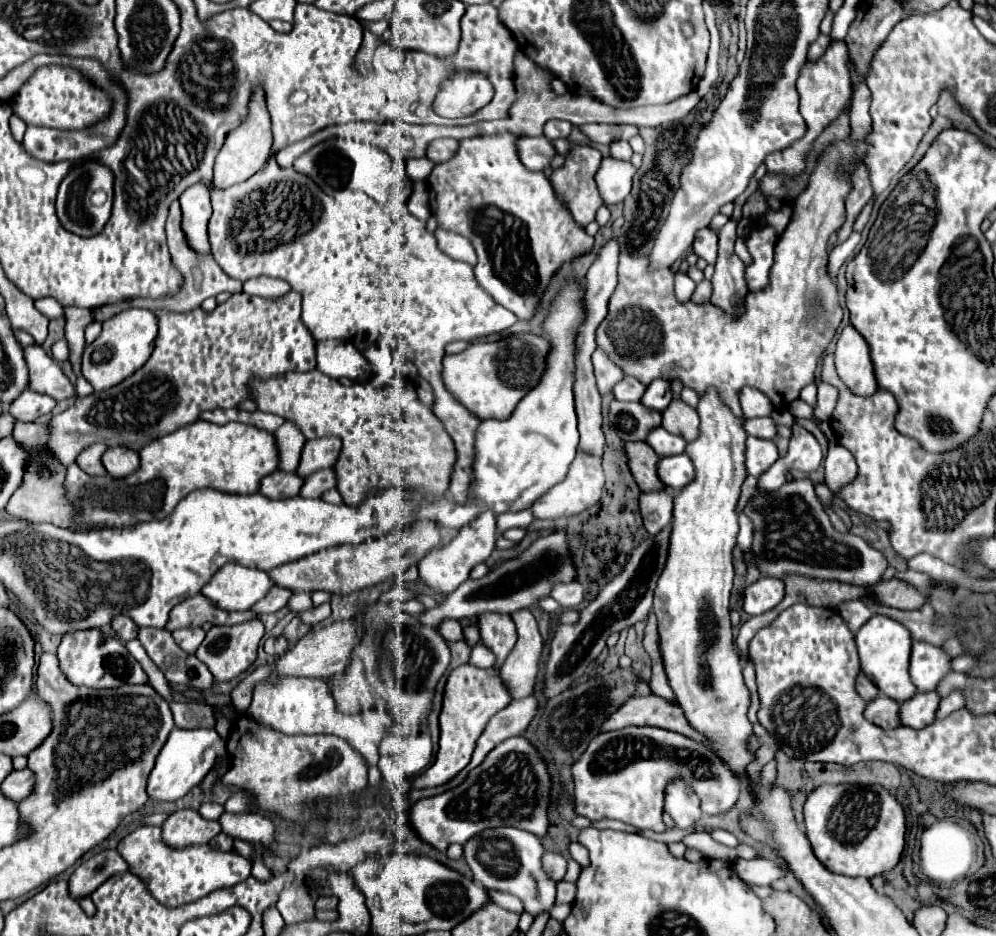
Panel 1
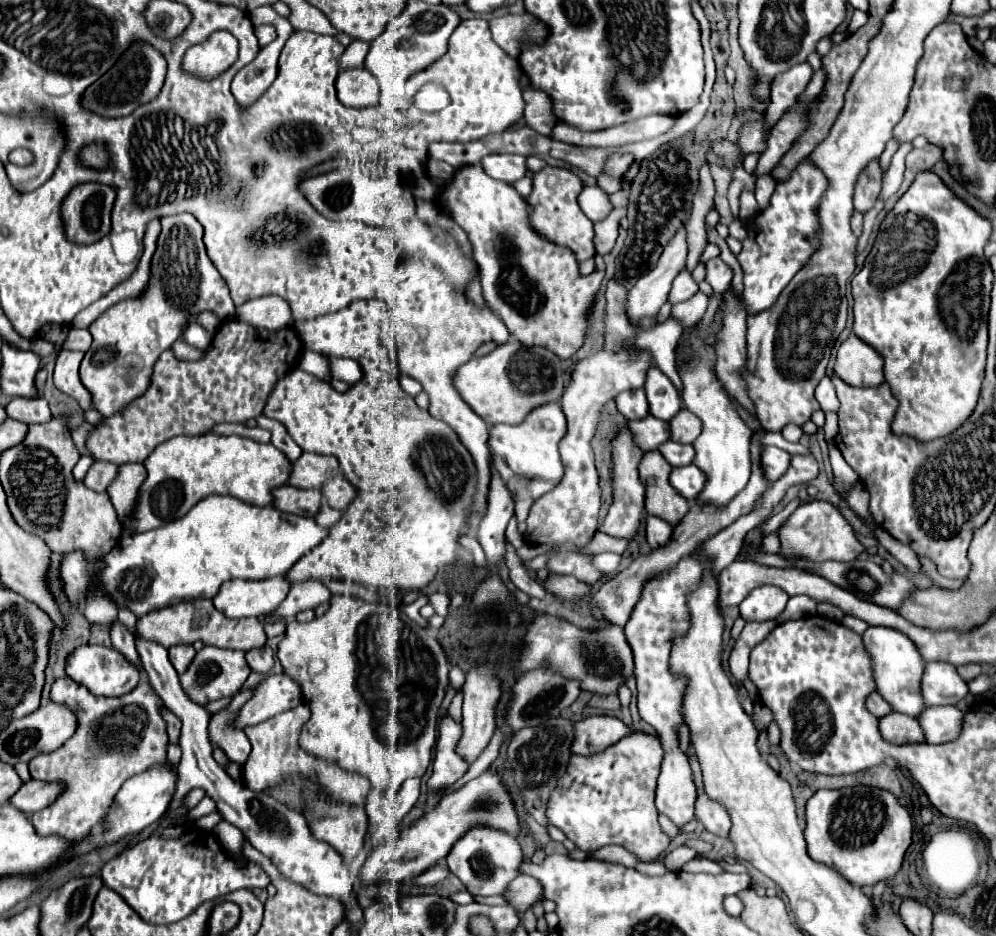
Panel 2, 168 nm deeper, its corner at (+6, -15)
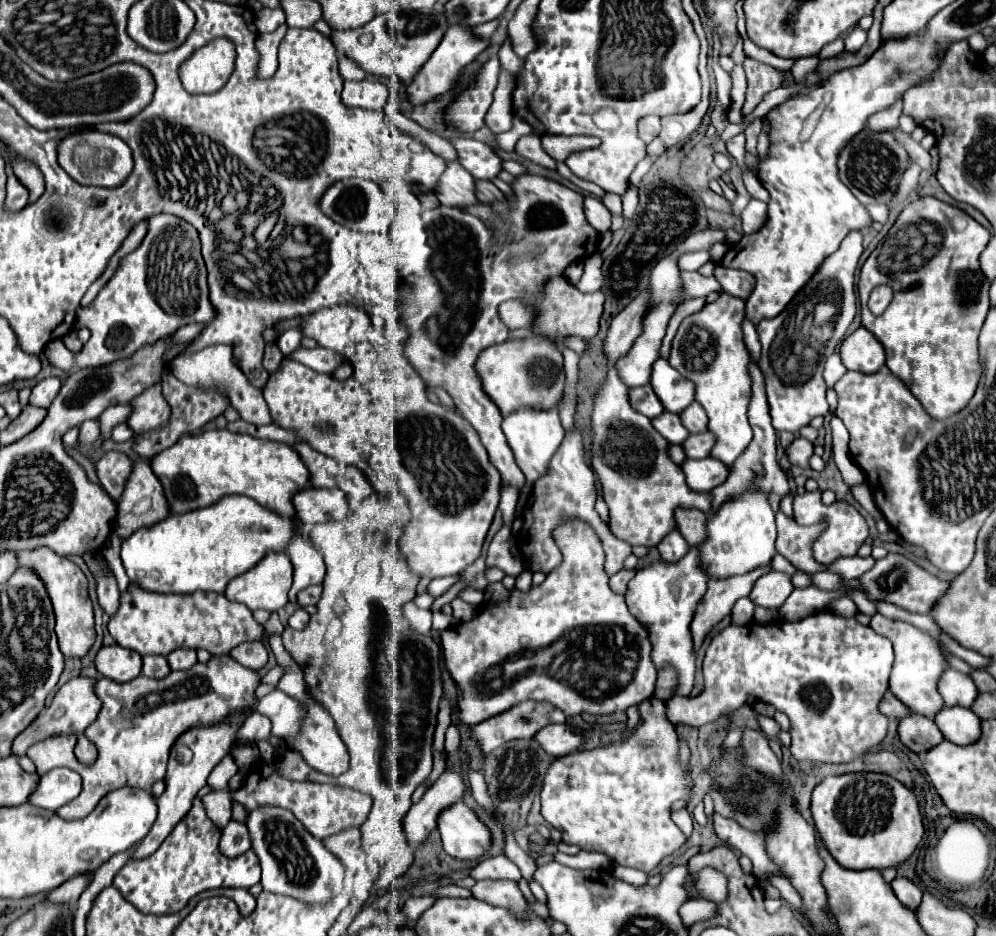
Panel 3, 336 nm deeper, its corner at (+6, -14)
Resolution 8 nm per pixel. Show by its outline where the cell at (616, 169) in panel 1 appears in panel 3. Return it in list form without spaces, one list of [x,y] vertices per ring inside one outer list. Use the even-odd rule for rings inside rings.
[[[586,196],[584,198],[584,214],[586,214],[586,220],[592,224],[592,228],[596,228],[598,232],[606,232],[610,228],[610,212],[602,204],[600,198]]]

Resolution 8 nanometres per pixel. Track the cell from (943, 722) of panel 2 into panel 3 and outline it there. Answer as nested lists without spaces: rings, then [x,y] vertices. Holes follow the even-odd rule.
[[[942,708],[934,722],[944,738],[954,744],[972,744],[980,736],[980,718],[970,708]]]

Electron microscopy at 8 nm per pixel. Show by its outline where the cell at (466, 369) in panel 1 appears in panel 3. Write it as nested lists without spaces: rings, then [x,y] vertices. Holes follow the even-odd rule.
[[[544,336],[506,340],[502,344],[490,346],[478,356],[474,368],[482,382],[482,390],[500,408],[502,416],[508,416],[520,408],[550,410],[560,402],[564,392],[562,352],[556,346],[556,342]]]

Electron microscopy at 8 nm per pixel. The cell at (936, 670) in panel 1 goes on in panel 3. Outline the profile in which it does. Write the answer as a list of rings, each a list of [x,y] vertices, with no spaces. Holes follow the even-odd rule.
[[[954,668],[944,670],[944,674],[940,676],[940,682],[938,682],[938,690],[944,700],[944,706],[968,708],[978,694],[972,678],[968,674],[954,670]]]

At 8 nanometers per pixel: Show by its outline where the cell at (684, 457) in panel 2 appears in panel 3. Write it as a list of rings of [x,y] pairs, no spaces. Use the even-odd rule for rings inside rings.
[[[710,432],[690,434],[686,438],[686,442],[682,444],[686,458],[706,458],[710,454],[712,446],[714,446],[714,436]]]

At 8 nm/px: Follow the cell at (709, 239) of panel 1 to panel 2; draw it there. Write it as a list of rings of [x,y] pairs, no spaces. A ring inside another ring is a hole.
[[[720,257],[708,261],[708,263],[706,263],[706,271],[708,271],[708,273],[706,273],[706,281],[712,285],[712,289],[716,291],[718,297],[720,297],[722,293],[726,293],[728,287],[732,287],[732,277],[734,277],[734,273],[732,273],[732,269],[730,269]]]

